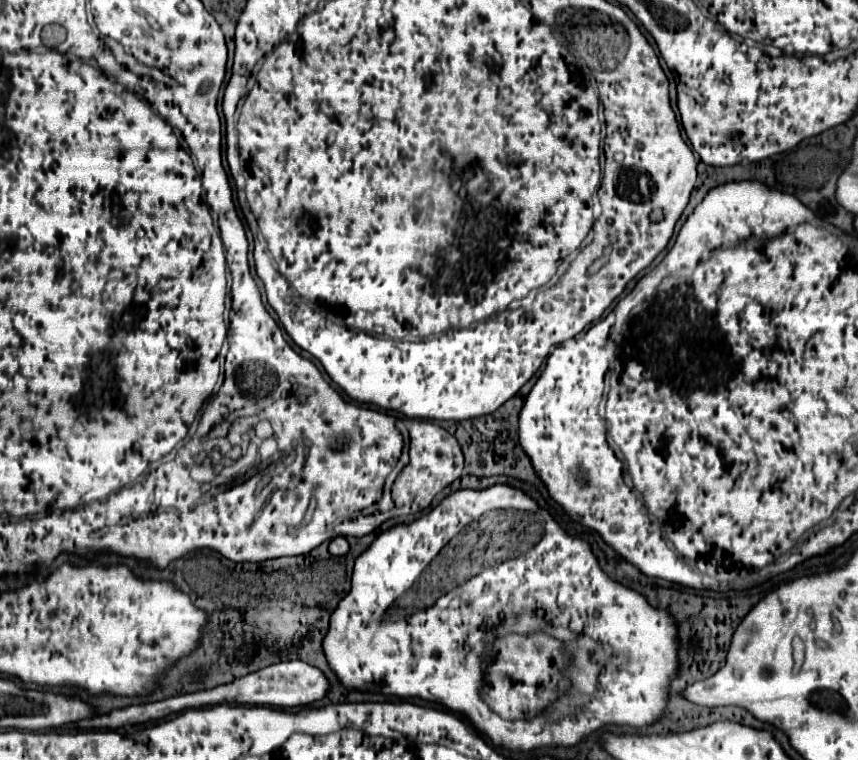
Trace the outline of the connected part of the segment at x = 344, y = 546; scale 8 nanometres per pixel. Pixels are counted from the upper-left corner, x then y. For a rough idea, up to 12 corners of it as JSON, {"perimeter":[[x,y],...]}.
{"perimeter":[[335,537],[329,543],[329,553],[345,555],[349,543],[345,537]]}

